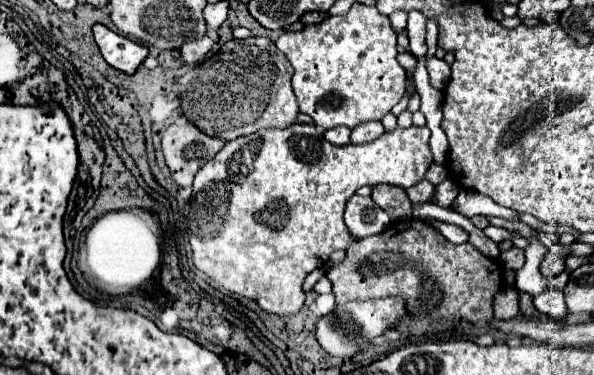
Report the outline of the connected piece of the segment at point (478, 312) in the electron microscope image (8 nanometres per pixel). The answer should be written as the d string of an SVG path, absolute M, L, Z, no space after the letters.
M419 219L393 223L377 237L351 243L345 251L345 259L331 265L325 277L333 283L337 303L387 295L405 297L407 319L397 327L401 333L439 333L461 321L491 321L493 293L503 289L503 269L499 263L481 255L471 243L449 243L435 227Z

